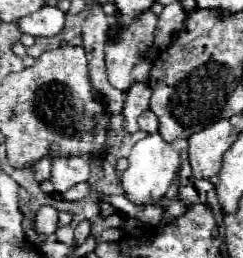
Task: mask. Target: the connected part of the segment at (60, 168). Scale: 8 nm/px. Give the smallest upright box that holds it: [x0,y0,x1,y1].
[52,156,90,194]

